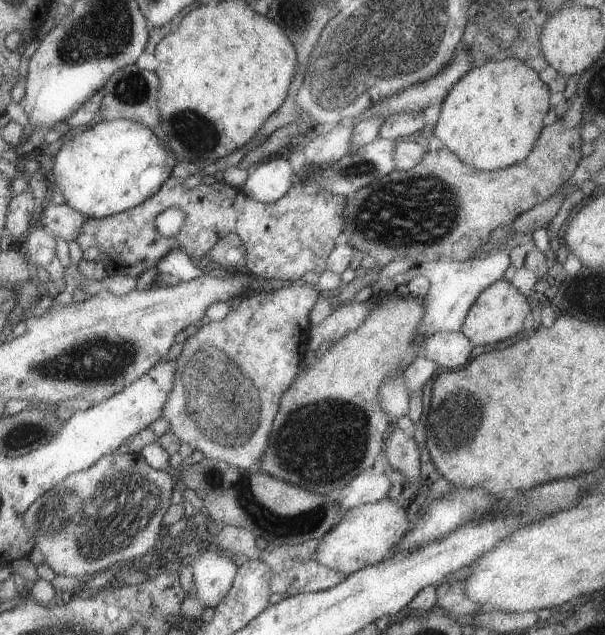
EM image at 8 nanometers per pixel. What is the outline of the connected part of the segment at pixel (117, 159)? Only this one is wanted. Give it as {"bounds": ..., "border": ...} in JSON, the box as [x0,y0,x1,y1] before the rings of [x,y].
{"bounds":[49,119,176,218],"border":[[[130,119],[100,120],[89,129],[66,140],[54,155],[49,185],[62,193],[65,204],[85,217],[103,218],[132,209],[152,197],[170,177],[176,157],[167,145],[153,134],[150,128]]]}

